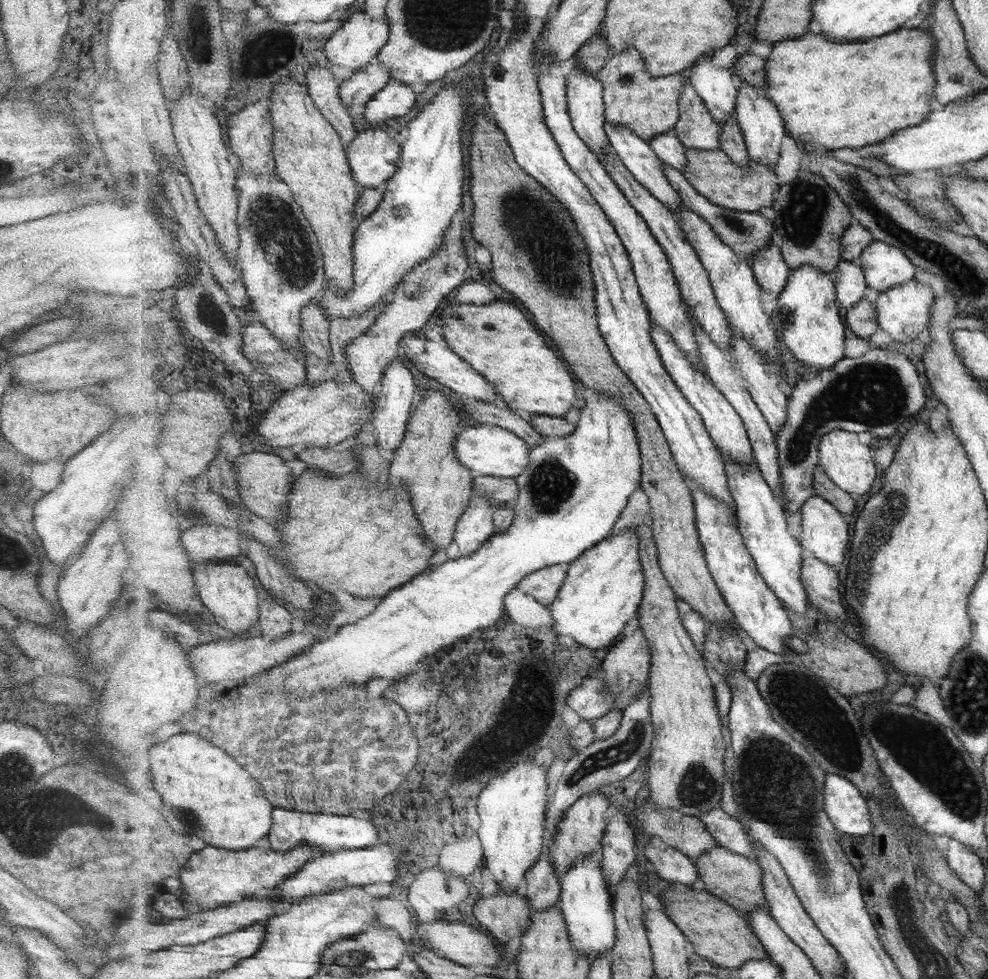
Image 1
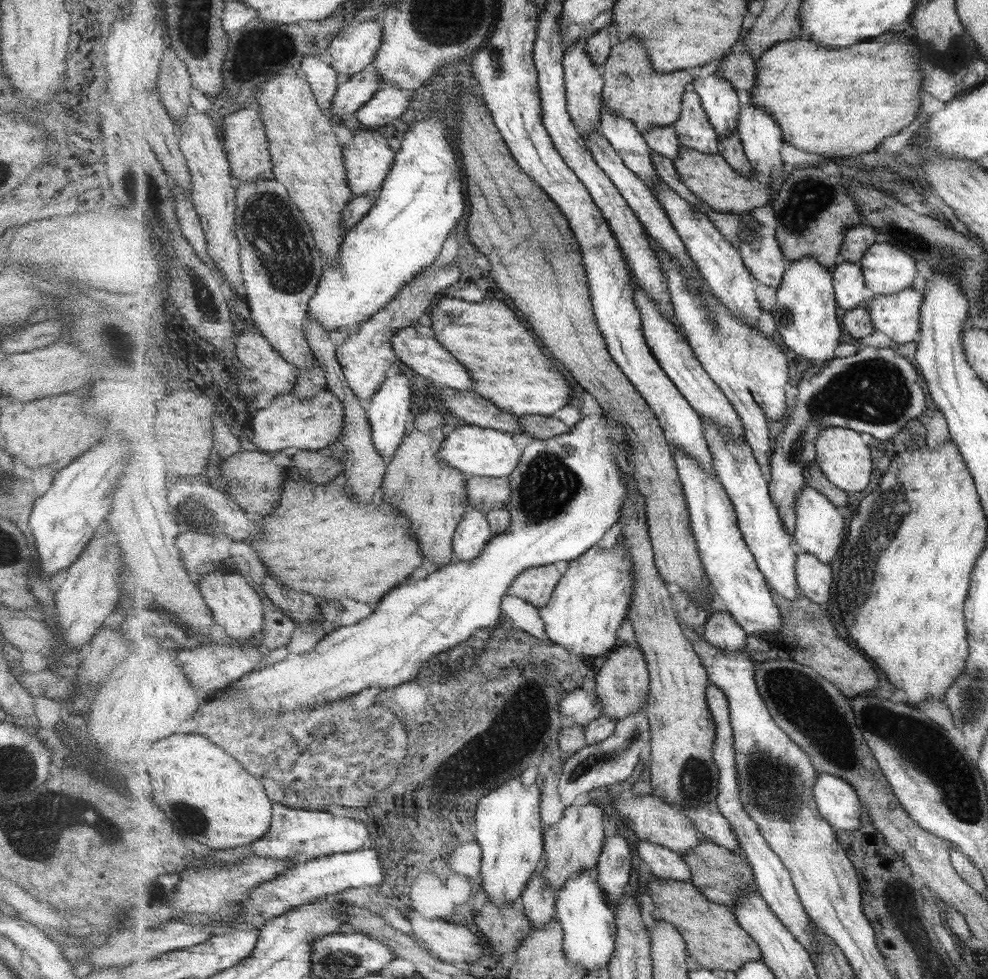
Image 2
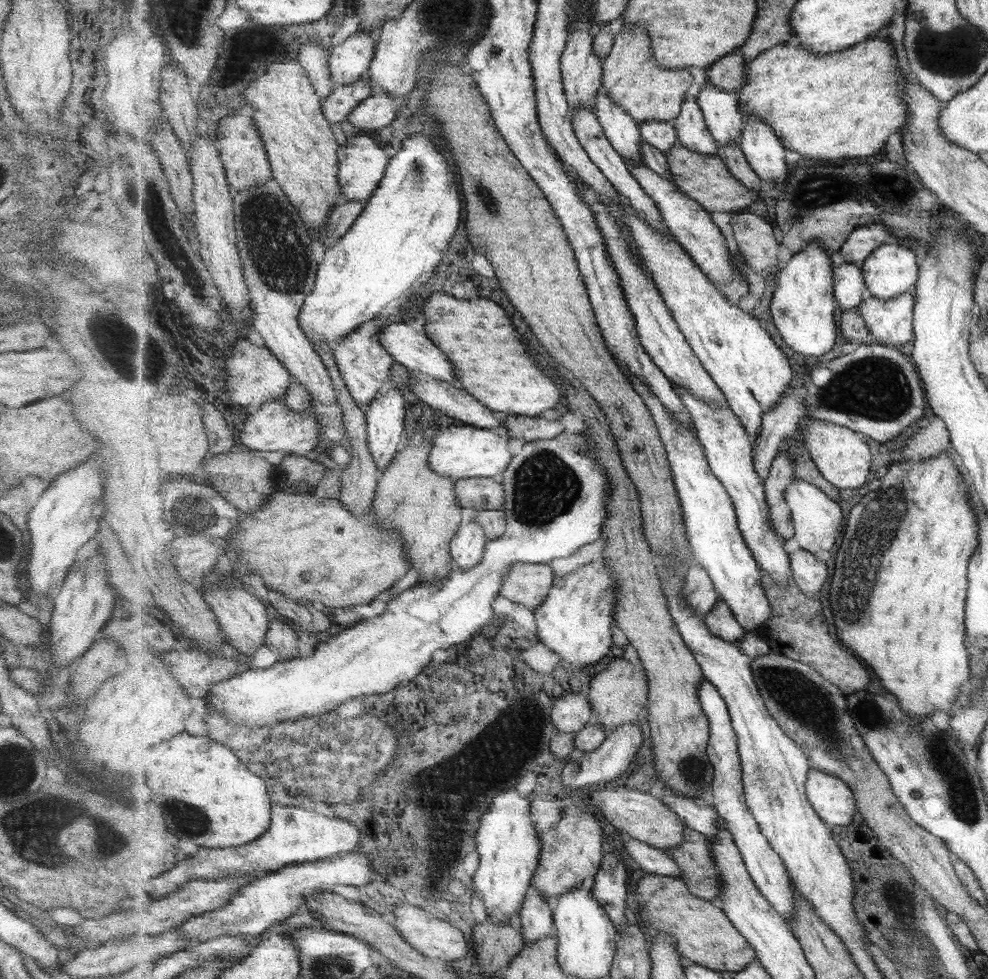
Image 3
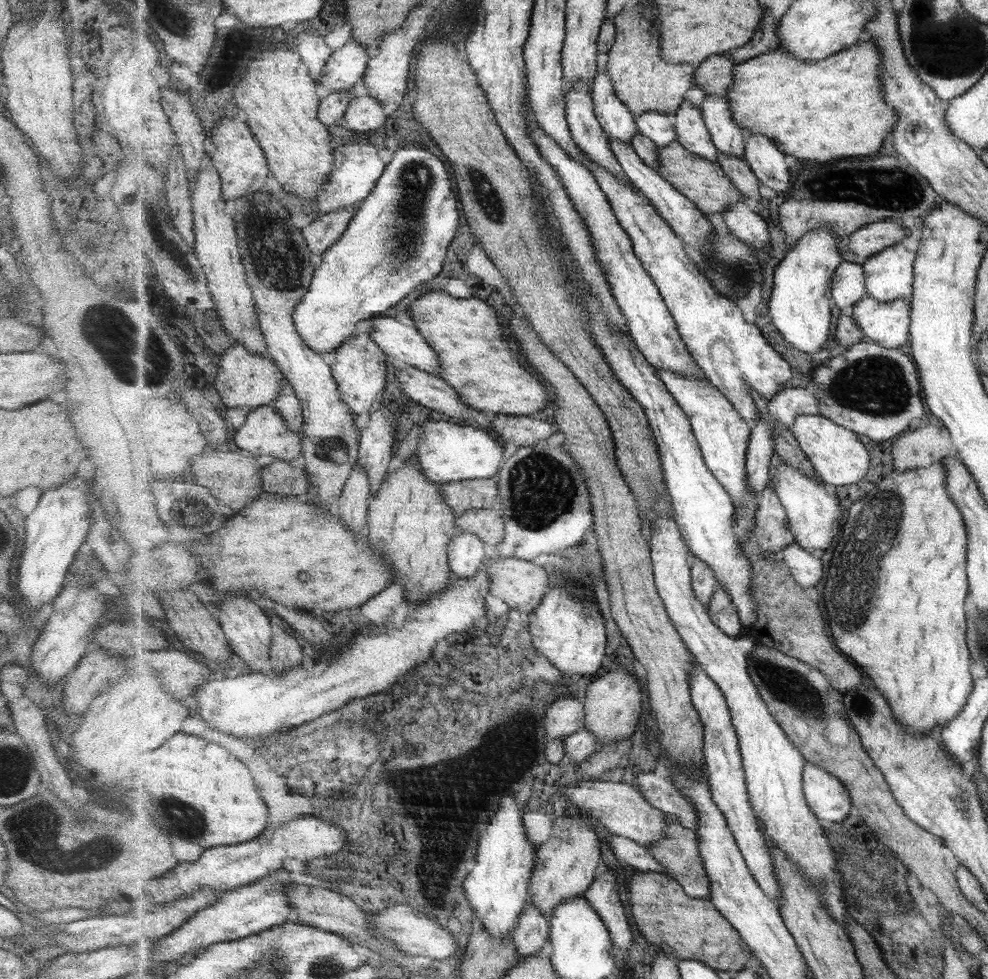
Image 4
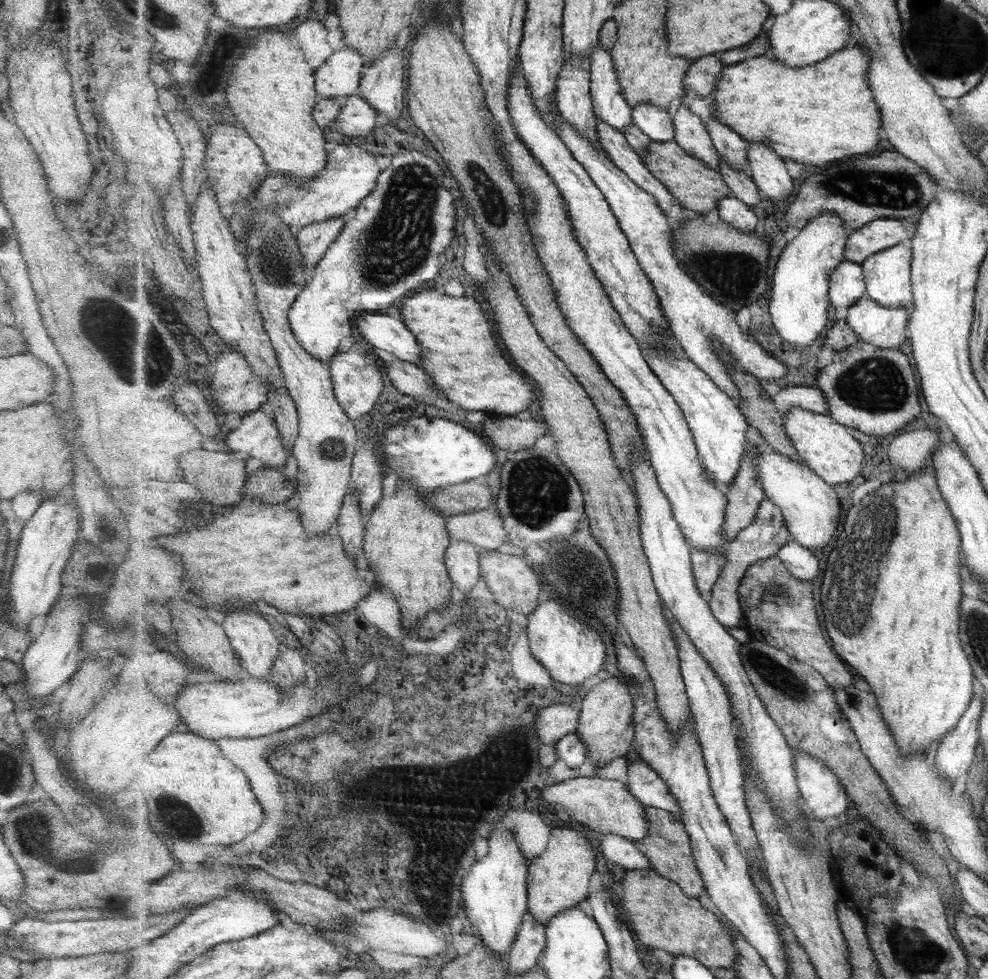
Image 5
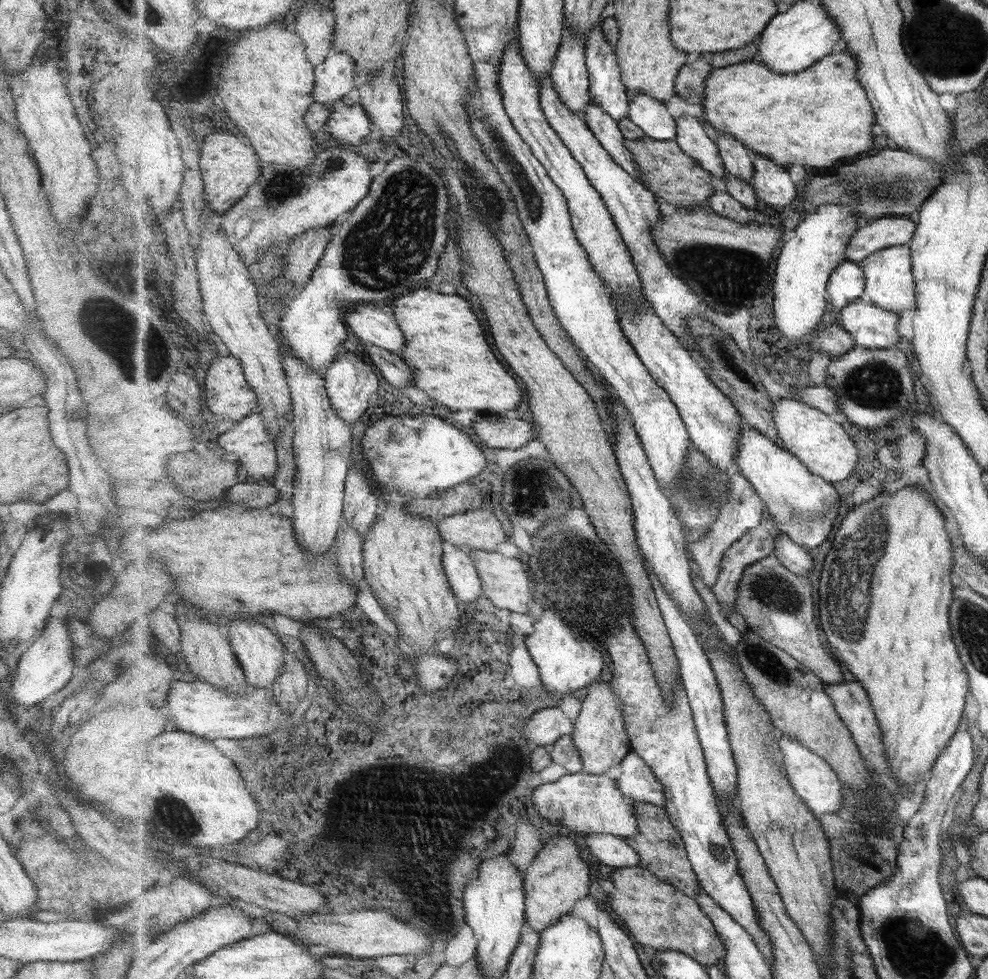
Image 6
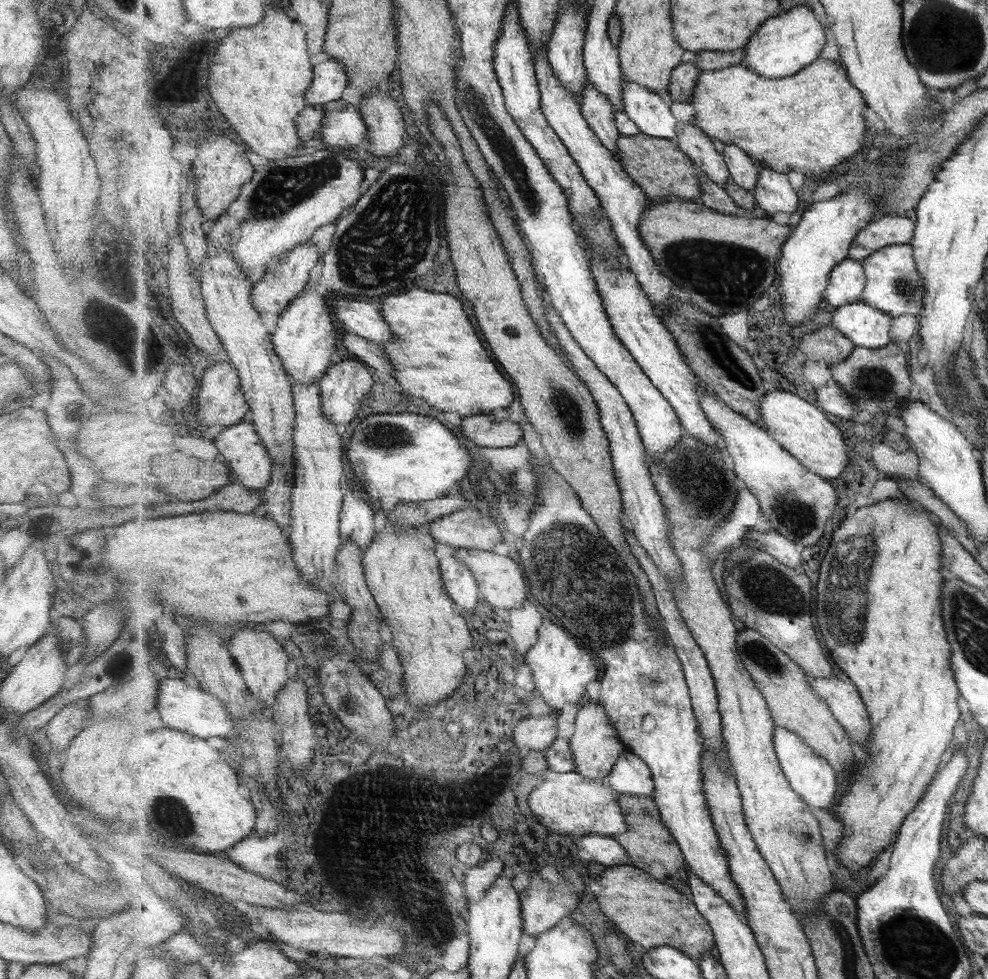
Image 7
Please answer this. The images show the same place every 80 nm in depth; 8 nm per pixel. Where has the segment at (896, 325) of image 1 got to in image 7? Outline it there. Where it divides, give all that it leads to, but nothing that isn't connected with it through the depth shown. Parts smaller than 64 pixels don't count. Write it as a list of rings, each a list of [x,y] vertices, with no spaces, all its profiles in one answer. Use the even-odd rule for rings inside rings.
[[[868,303],[841,306],[832,313],[831,325],[837,327],[847,338],[850,338],[856,346],[864,346],[870,349],[880,349],[892,342],[890,328],[893,316],[885,311],[877,310]]]

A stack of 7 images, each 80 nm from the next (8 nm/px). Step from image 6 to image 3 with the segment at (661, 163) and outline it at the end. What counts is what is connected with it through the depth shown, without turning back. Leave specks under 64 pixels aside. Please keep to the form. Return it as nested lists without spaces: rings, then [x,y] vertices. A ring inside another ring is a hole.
[[[679,141],[676,142],[676,145],[671,150],[666,152],[666,155],[669,167],[671,167],[674,184],[685,195],[703,205],[710,213],[737,213],[747,210],[749,205],[752,203],[755,205],[757,201],[765,198],[765,196],[759,196],[757,191],[749,191],[749,188],[745,187],[741,180],[733,176],[727,164],[719,156],[699,154],[697,151],[689,150]]]

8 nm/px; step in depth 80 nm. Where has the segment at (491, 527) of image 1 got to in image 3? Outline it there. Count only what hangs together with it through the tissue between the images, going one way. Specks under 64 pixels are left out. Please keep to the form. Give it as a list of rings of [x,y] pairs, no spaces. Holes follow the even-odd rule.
[[[467,519],[453,537],[450,550],[461,570],[472,570],[484,559],[488,535],[480,522]]]

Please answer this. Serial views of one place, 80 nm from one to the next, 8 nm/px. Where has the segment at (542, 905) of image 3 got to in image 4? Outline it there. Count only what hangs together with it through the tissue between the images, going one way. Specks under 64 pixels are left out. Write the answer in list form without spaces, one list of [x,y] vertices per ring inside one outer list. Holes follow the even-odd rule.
[[[530,903],[512,930],[512,940],[517,947],[519,961],[541,953],[545,942],[550,940],[550,915],[543,914]]]

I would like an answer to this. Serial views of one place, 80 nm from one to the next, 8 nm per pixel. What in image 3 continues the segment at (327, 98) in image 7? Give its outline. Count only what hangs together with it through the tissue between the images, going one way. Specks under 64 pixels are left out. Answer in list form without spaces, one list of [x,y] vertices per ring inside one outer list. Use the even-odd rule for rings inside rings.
[[[372,30],[357,31],[347,38],[343,43],[331,48],[330,51],[330,71],[331,78],[336,87],[353,84],[366,76],[370,70],[371,61],[376,56],[377,32]]]

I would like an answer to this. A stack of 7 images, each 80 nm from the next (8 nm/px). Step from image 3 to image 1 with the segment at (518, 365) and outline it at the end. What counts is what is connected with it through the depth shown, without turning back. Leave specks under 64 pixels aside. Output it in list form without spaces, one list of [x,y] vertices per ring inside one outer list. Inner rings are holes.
[[[497,300],[497,302],[491,302],[491,304],[487,304],[485,306],[455,302],[455,305],[447,304],[444,306],[440,317],[442,322],[444,322],[444,325],[442,326],[442,336],[444,337],[444,340],[452,347],[455,354],[458,354],[463,360],[466,360],[469,364],[471,364],[474,370],[477,370],[479,374],[483,374],[490,384],[496,388],[498,396],[500,396],[500,400],[502,400],[497,401],[496,404],[498,404],[501,408],[511,409],[514,412],[520,412],[526,415],[530,423],[534,426],[534,429],[543,434],[545,438],[552,439],[566,437],[575,432],[576,427],[573,426],[571,422],[567,422],[567,420],[565,420],[562,416],[565,412],[569,412],[569,410],[571,410],[571,406],[573,406],[573,404],[575,404],[575,400],[577,400],[577,382],[575,382],[576,375],[572,373],[566,360],[559,353],[555,354],[555,350],[547,344],[547,336],[540,332],[539,327],[534,321],[527,318],[527,314],[525,314],[523,310],[519,310],[517,306],[509,304],[507,300],[503,302],[501,302],[501,300]]]

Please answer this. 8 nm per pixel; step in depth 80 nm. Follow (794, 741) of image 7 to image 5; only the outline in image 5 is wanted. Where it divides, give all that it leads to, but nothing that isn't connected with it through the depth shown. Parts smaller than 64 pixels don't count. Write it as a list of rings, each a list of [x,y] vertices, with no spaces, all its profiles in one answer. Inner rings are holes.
[[[794,749],[794,758],[797,785],[807,812],[821,820],[845,814],[851,798],[837,775],[825,762],[803,749]]]

